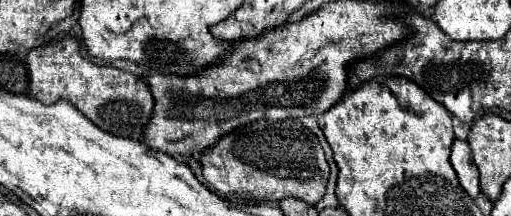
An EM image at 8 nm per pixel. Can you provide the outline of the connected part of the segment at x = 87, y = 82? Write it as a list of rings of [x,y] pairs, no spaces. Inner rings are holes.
[[[61,37],[45,47],[31,49],[27,65],[31,73],[29,89],[33,99],[45,105],[65,99],[103,131],[131,139],[141,137],[141,131],[153,113],[153,95],[143,77],[87,61],[81,55],[81,47],[75,37]]]

